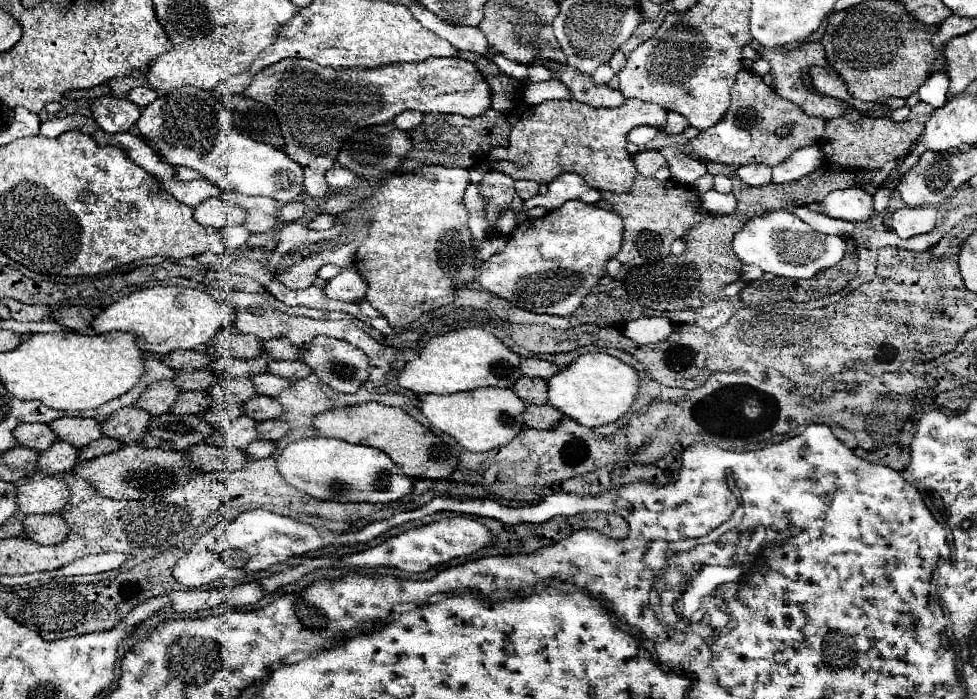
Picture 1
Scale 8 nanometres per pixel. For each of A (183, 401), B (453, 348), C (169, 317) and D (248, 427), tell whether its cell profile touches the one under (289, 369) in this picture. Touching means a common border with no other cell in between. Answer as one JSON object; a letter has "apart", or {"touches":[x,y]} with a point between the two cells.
{"A":"apart","B":"apart","C":"apart","D":"apart"}

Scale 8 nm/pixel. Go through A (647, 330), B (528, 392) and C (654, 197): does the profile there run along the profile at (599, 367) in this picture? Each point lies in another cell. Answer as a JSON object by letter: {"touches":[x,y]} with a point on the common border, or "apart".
{"A":"apart","B":{"touches":[547,391]},"C":"apart"}

